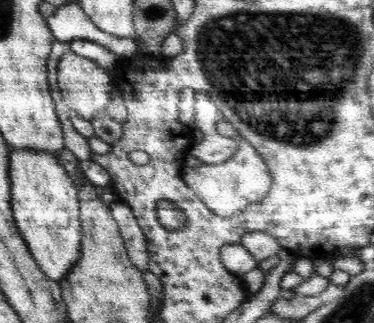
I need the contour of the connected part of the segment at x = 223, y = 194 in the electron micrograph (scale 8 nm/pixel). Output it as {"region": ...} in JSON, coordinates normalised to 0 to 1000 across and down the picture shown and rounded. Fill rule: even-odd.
{"region":[[[642,424],[628,449],[618,492],[588,508],[521,505],[516,514],[495,514],[487,533],[492,563],[519,591],[524,610],[594,675],[652,656],[668,632],[695,628],[727,576],[727,536],[674,446]]]}

